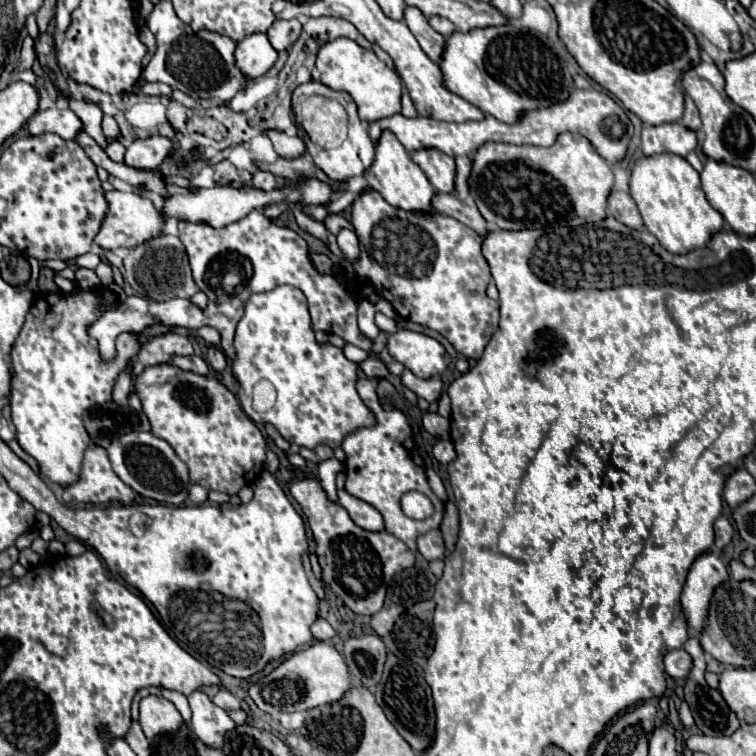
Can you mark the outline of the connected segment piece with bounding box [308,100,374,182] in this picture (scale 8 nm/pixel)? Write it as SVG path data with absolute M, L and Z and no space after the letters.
M354 100L346 102L348 112L348 142L340 144L338 148L332 148L326 152L326 148L320 148L322 154L316 156L312 146L308 146L308 152L314 160L314 164L326 172L326 176L334 182L348 182L352 176L362 176L370 164L374 162L374 144L368 140L368 130L358 118Z

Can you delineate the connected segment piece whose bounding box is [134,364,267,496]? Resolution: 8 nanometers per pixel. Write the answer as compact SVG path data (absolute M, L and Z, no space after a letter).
M160 364L146 368L146 372L136 378L134 390L142 400L152 432L166 440L188 464L192 482L232 496L252 484L264 469L265 437L240 408L236 396L214 378L184 372L174 364Z

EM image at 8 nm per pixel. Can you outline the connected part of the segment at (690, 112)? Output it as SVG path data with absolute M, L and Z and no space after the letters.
M686 96L686 110L684 110L682 126L688 128L688 130L694 130L694 132L700 132L700 128L702 128L702 122L700 122L700 116L698 116L698 108L692 102L690 96Z

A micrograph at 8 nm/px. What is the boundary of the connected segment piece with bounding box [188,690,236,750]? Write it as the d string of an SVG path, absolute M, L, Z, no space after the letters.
M196 690L192 696L188 696L190 708L192 708L192 730L194 734L210 748L222 750L224 738L228 732L236 728L236 724L230 720L230 716L212 704L212 700L202 692Z

